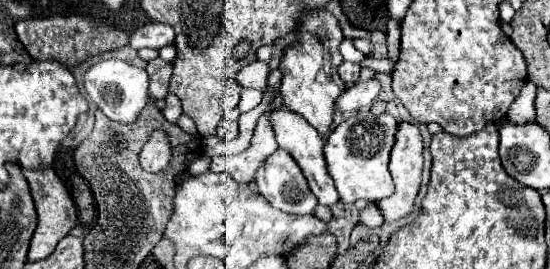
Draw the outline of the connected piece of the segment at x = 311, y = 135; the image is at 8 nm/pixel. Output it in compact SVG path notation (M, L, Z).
M279 109L279 113L273 113L273 129L275 129L275 137L279 147L283 147L285 151L289 151L293 155L293 159L297 161L297 165L301 167L303 175L309 181L309 189L313 191L313 195L317 197L317 201L321 205L335 205L339 201L339 193L333 185L333 179L327 175L327 163L323 157L323 139L319 137L319 133L299 115L287 111L287 109Z

